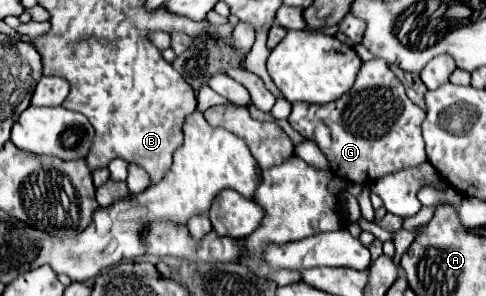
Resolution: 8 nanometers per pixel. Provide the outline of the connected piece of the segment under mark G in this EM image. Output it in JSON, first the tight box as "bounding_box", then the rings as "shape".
{"bounding_box":[288,60,426,184],"shape":[[[384,60],[364,62],[352,90],[336,102],[324,106],[308,106],[304,102],[292,104],[288,122],[296,132],[312,134],[312,140],[328,158],[334,176],[346,182],[370,184],[376,182],[376,178],[426,162],[420,132],[424,110],[410,102],[404,94],[404,86]]]}

